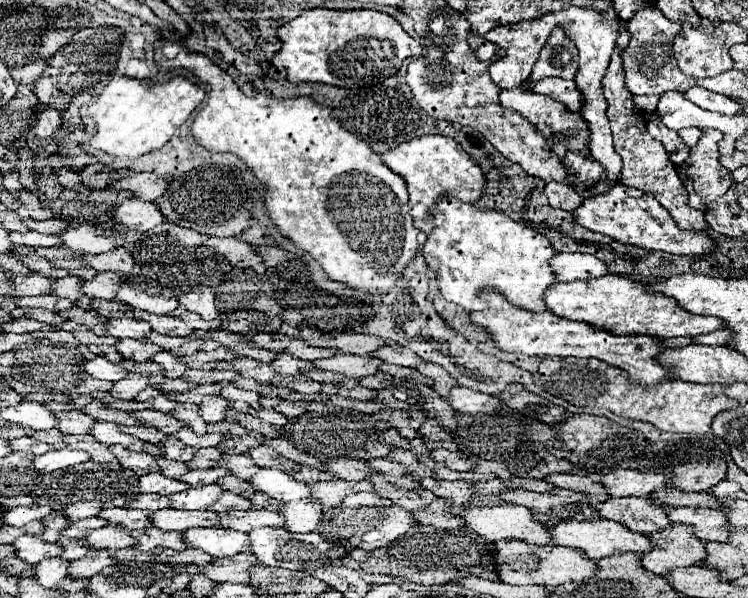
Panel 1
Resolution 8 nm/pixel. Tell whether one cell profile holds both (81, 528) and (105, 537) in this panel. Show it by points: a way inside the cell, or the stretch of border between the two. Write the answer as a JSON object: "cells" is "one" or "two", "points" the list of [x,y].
{"cells":"two","points":[[85,539],[86,536],[89,536],[94,530],[105,528],[106,526],[108,526],[109,523]]}

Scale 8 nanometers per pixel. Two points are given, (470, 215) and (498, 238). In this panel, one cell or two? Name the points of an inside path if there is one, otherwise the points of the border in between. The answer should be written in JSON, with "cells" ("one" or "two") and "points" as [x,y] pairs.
{"cells":"one","points":[[486,222]]}

